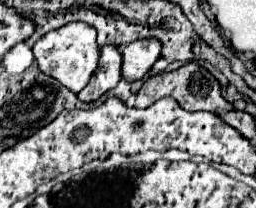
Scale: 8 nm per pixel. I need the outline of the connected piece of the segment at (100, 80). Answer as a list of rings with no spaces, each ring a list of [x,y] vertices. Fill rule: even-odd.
[[[117,45],[101,47],[99,71],[95,71],[95,75],[91,75],[87,87],[83,87],[83,91],[79,91],[79,99],[95,101],[103,93],[113,89],[121,79],[121,63],[123,63],[123,55]]]

